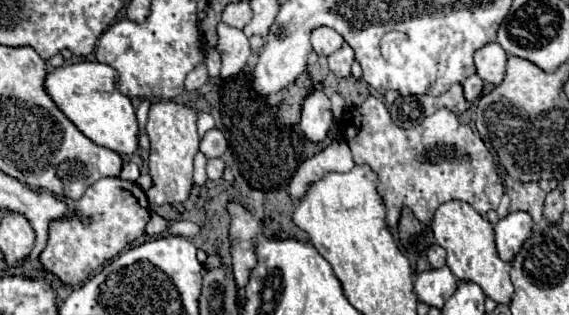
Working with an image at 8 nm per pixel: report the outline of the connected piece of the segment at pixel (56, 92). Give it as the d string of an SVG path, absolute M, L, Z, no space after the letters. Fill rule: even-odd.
M75 62L55 68L45 78L45 90L57 108L77 126L81 134L99 146L105 146L117 154L137 152L137 118L131 100L119 94L117 72L109 64L101 62Z

